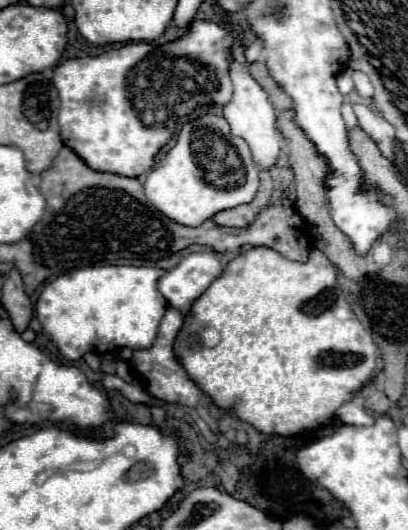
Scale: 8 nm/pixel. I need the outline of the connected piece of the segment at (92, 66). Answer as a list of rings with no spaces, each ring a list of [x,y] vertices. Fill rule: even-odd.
[[[194,21],[188,33],[166,45],[128,43],[98,57],[66,59],[54,69],[52,83],[60,95],[60,135],[88,167],[124,177],[138,177],[154,167],[154,155],[172,137],[174,125],[196,105],[226,105],[232,97],[228,75],[230,53],[236,33],[220,23]]]

